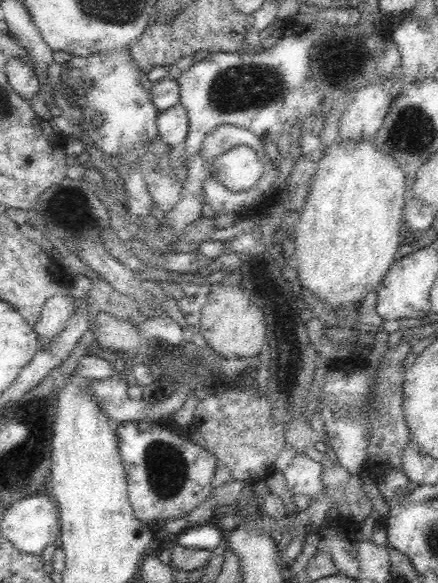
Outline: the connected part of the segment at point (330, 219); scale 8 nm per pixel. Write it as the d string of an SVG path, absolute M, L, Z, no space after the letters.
M368 139L358 142L330 144L328 147L319 152L320 160L317 163L317 167L314 169L315 174L311 179L311 188L308 194L308 199L303 207L303 210L299 214L298 222L296 223L296 237L293 237L293 257L297 261L297 267L295 269L297 279L300 281L302 287L305 287L312 295L319 297L325 303L329 303L332 307L345 307L350 309L356 301L360 301L368 291L376 289L382 279L386 277L388 269L392 267L394 263L394 255L398 251L403 238L403 209L405 209L406 200L408 198L407 177L404 170L397 164L397 161L390 157L387 153L382 153L380 149L374 144L374 139Z

